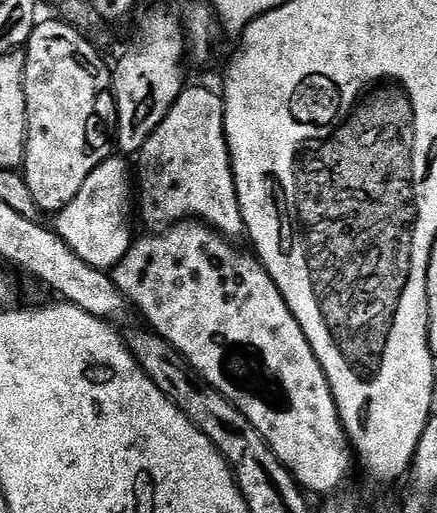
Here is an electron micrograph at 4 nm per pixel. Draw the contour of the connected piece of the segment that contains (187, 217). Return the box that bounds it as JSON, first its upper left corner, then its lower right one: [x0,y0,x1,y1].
[138,86,245,237]

